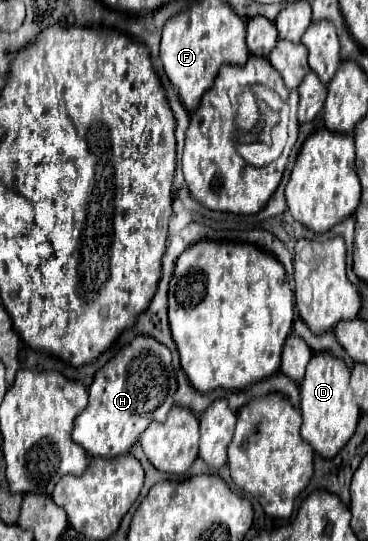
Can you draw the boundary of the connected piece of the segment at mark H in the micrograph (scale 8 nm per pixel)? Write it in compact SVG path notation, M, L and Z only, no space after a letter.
M137 336L95 374L93 384L89 386L89 406L75 420L73 440L81 444L89 456L115 458L127 454L151 422L163 422L167 418L167 412L173 408L175 390L177 380L171 364L171 352L151 336Z

